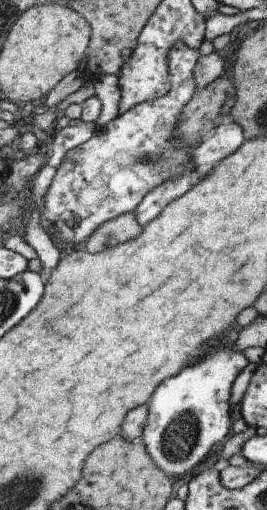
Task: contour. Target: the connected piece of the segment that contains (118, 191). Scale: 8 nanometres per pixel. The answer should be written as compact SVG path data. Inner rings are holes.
M174 43L167 54L167 67L171 87L160 98L138 103L124 114L116 116L106 123L106 132L94 133L88 140L68 150L60 161L46 194L42 196L40 206L41 227L49 236L53 245L62 252L70 249L80 241L84 241L92 234L97 226L106 220L118 216L126 211L134 211L143 196L166 179L179 175L186 169L194 169L188 165L187 152L190 150L181 144L182 139L173 138L176 121L181 115L182 107L190 100L194 93L192 71L198 50L188 48L184 43Z

